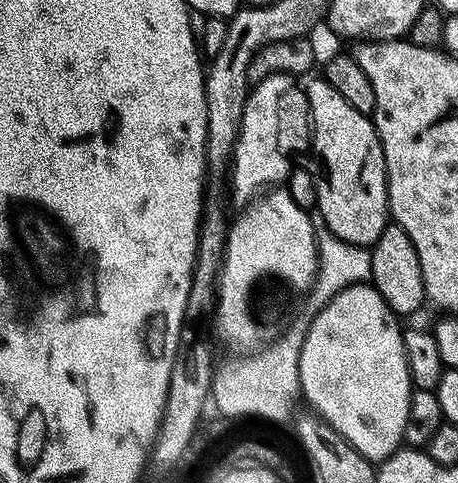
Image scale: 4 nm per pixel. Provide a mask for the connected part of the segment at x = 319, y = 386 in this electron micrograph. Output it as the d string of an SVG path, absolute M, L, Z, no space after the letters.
M367 282L354 284L345 290L341 290L341 294L337 294L320 312L310 317L307 333L303 339L303 345L301 346L299 387L301 389L302 399L304 401L308 400L308 402L316 408L312 409L314 409L322 419L326 420L329 426L333 426L333 430L337 430L337 434L344 436L362 456L372 462L385 461L390 458L394 452L399 451L401 445L404 443L403 435L405 434L405 422L409 418L409 402L411 401L413 385L411 383L411 371L407 365L405 346L403 345L404 329L402 327L399 328L399 323L401 323L400 317L386 304L385 298L381 296L374 286Z

